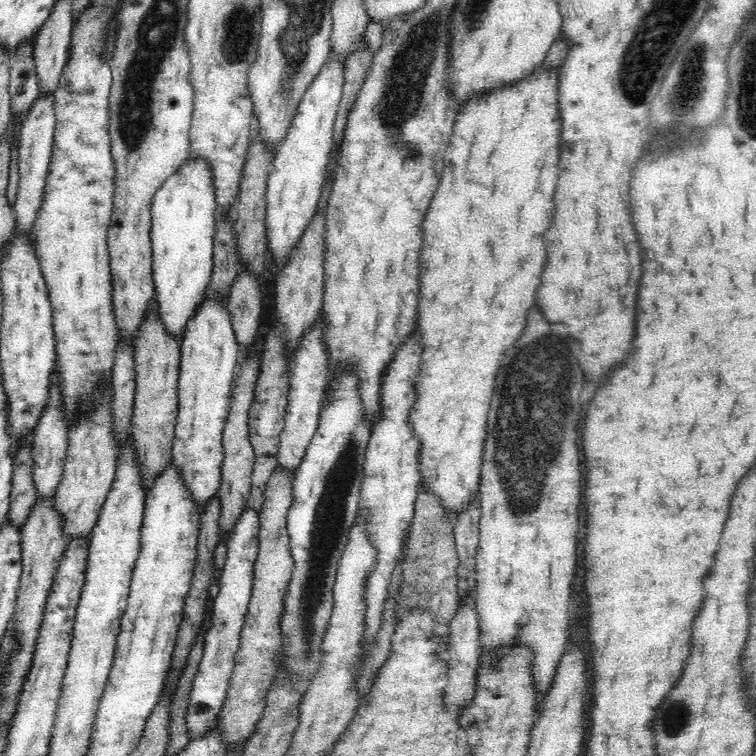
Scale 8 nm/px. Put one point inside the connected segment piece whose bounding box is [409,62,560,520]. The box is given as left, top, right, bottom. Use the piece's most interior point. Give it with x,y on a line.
474,288

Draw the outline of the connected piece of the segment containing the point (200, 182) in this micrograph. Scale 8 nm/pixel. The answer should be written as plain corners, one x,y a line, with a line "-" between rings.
204,160
180,166
153,196
150,234
154,301
166,332
180,345
192,314
204,302
211,284
215,212
211,166

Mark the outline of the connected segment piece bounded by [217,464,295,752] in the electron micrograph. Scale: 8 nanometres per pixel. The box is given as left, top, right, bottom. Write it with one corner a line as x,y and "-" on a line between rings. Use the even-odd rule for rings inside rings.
277,464
268,482
264,505
259,514
260,532
256,562
253,564
253,587
244,626
241,626
239,649
234,658
229,688
219,716
217,730
224,737
225,748
232,752
238,746
249,742
256,725
266,708
268,690
275,679
275,650
280,645
279,618
283,613
284,597
287,592
288,578
293,569
293,558
289,554
288,521
285,520
289,506
292,506
295,476

